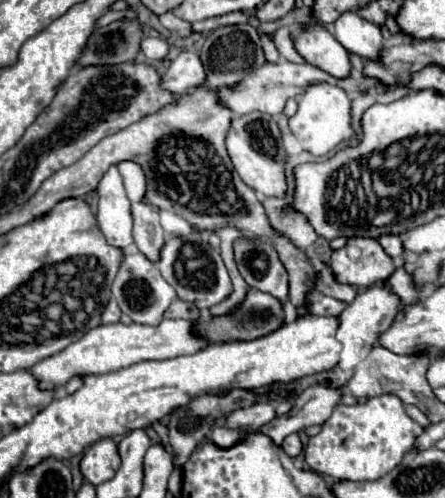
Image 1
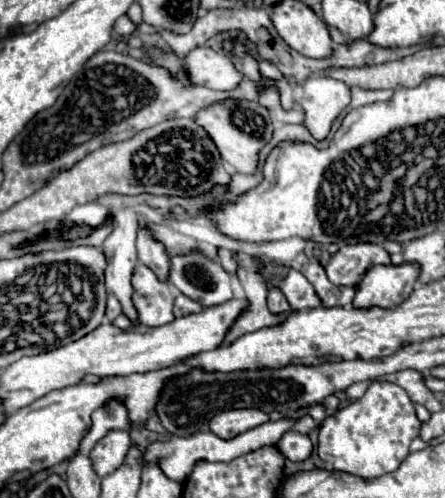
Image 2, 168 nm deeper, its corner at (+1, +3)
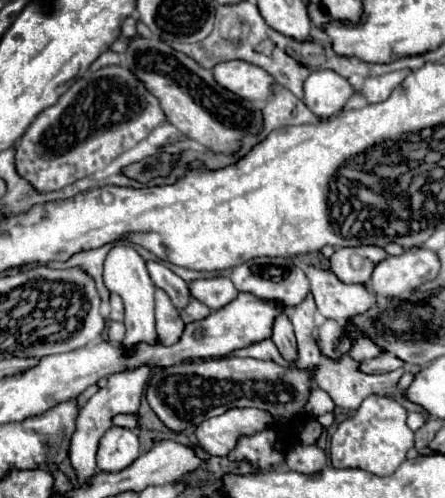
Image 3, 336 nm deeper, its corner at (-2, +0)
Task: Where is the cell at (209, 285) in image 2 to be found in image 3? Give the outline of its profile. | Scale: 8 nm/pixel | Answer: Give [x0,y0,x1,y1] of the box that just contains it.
[189,277,239,311]

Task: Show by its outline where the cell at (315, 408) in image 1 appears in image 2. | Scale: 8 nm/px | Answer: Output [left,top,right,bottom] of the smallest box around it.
[144,404,326,482]

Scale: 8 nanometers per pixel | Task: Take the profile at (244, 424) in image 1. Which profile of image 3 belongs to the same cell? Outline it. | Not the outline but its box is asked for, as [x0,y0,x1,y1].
[195,407,269,457]

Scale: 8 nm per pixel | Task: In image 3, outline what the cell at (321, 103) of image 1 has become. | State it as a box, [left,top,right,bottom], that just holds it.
[305,71,355,117]

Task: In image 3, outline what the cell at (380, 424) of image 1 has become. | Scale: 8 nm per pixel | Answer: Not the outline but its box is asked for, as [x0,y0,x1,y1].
[331,395,413,477]

